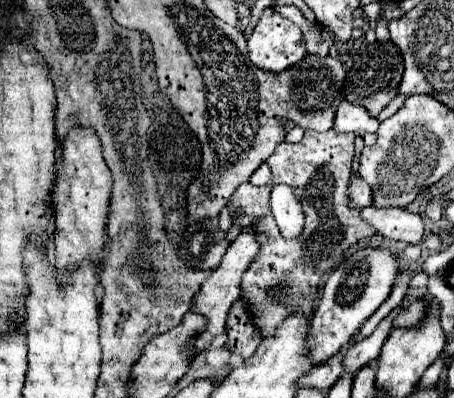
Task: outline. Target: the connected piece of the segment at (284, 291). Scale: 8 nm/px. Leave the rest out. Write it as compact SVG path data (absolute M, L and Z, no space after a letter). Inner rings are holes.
M306 130L304 138L298 144L280 142L274 154L266 160L272 170L272 180L266 186L252 186L250 182L242 184L230 198L230 214L238 206L244 208L240 226L246 228L256 224L256 228L268 236L258 238L260 254L254 264L242 276L242 298L248 302L254 322L260 328L262 336L272 336L274 328L292 312L306 310L310 312L316 304L318 280L340 262L346 248L358 244L360 240L372 236L376 230L362 220L360 208L348 208L350 188L348 180L352 176L352 156L354 156L354 132L314 132ZM276 184L288 184L296 190L298 200L304 206L306 226L302 236L294 240L282 238L272 212L270 212L270 192Z

